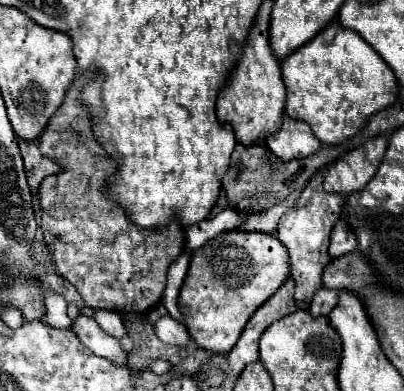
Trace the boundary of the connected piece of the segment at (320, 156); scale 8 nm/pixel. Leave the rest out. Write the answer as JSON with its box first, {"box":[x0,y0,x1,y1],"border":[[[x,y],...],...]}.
{"box":[222,145,344,213],"border":[[[236,145],[234,153],[232,153],[232,161],[230,161],[230,169],[226,173],[226,177],[222,179],[222,187],[226,191],[226,197],[230,203],[234,203],[236,209],[240,211],[250,211],[250,213],[262,213],[270,207],[274,207],[276,203],[280,203],[284,197],[288,197],[296,187],[304,187],[306,181],[318,171],[324,169],[326,165],[330,165],[330,161],[336,161],[336,157],[344,151],[344,145],[338,147],[330,147],[330,145],[322,145],[322,149],[318,153],[314,153],[312,157],[300,159],[300,161],[288,161],[282,163],[274,153],[270,153],[268,147],[244,147],[244,145]]]}

